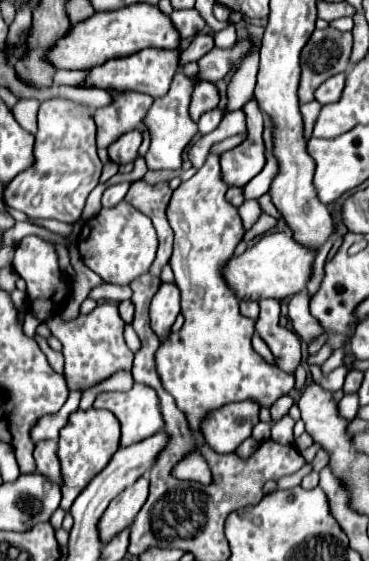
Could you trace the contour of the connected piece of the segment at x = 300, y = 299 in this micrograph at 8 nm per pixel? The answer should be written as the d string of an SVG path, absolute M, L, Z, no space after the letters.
M298 293L290 301L290 323L292 323L292 331L306 345L310 345L314 339L318 339L324 333L324 329L320 327L320 323L308 311L308 299L310 297L306 293Z

